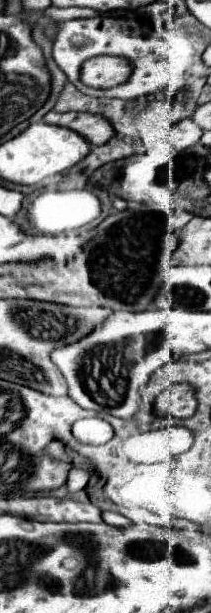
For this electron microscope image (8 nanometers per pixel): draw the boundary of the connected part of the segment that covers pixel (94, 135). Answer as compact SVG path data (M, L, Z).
M50 111L44 117L44 123L74 129L80 135L84 135L92 145L104 145L116 135L114 127L110 125L110 121L106 117L92 115L92 113L56 113L56 111Z

